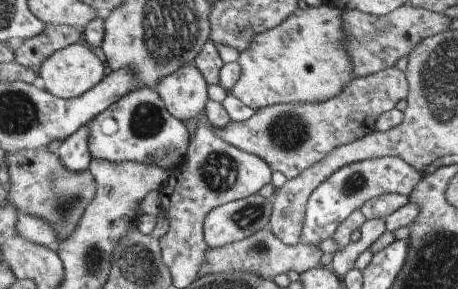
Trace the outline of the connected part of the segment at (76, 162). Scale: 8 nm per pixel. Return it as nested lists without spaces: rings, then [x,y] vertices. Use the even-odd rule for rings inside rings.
[[[88,125],[78,127],[57,147],[61,163],[72,172],[87,170],[91,156],[88,150]]]

